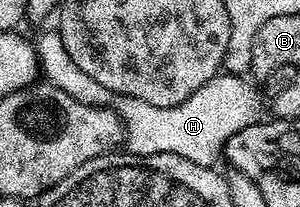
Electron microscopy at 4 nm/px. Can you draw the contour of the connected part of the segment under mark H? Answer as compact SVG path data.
M219 72L208 84L204 84L204 88L200 88L200 92L192 92L192 96L184 100L184 104L176 104L172 108L162 108L135 98L119 97L116 113L122 119L125 149L132 154L175 154L184 156L201 166L213 167L214 161L223 157L226 142L233 134L263 121L262 98L264 99L264 94L259 87L258 91L249 82L250 80L249 77L241 74Z

